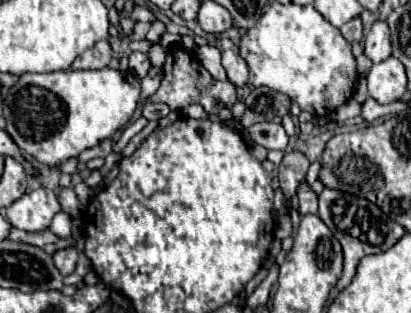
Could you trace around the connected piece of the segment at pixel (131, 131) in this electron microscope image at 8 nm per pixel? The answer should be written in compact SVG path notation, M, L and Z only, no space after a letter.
M140 117L133 124L127 125L123 131L120 139L115 142L113 148L117 148L117 152L121 152L124 146L128 144L128 142L138 134L146 125L148 124L148 120L144 117Z

